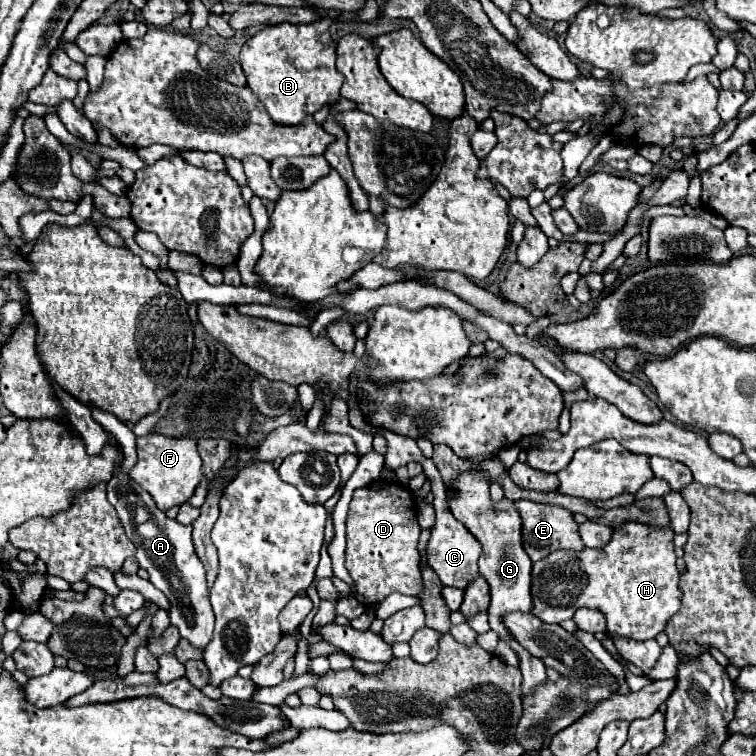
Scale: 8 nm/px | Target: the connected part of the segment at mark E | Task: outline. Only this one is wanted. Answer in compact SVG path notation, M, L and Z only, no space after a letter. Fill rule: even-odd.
M518 500L514 502L514 506L522 518L522 544L532 562L546 558L550 552L560 550L560 548L564 550L582 550L584 548L578 536L578 524L574 522L572 512L558 508L558 506L550 506L550 504L534 504L530 500Z

